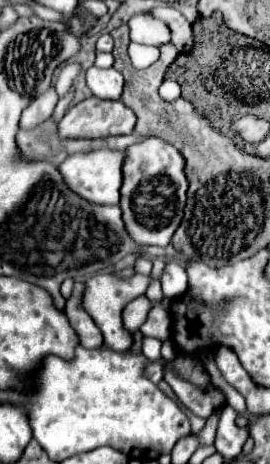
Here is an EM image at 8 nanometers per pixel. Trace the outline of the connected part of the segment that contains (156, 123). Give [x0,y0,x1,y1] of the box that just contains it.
[110,26,226,178]

